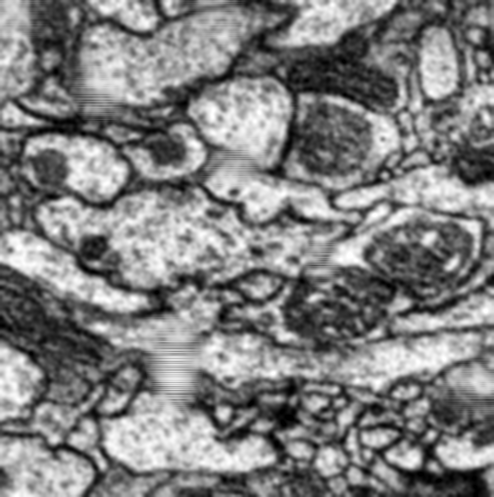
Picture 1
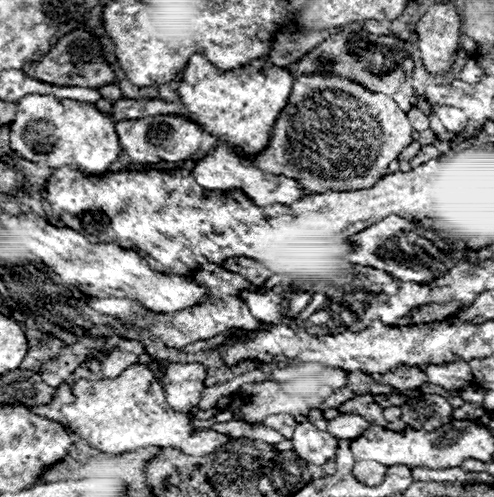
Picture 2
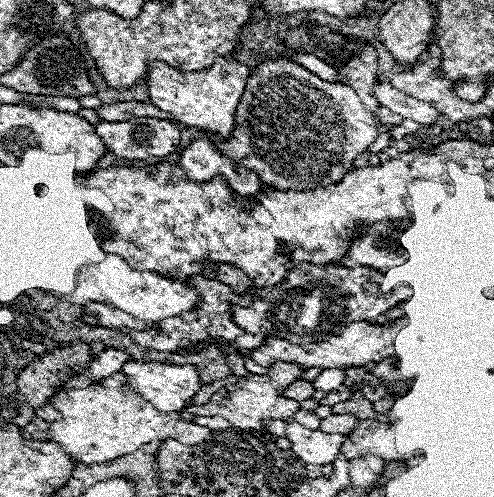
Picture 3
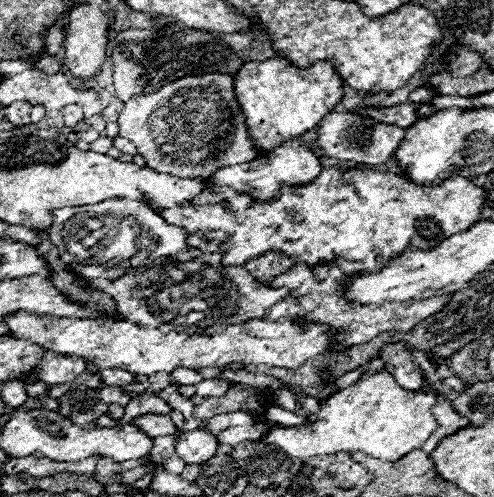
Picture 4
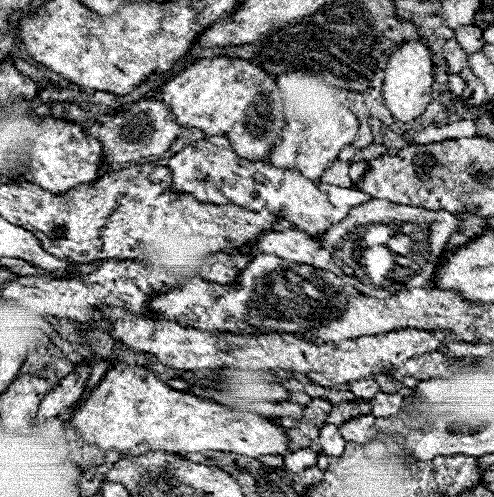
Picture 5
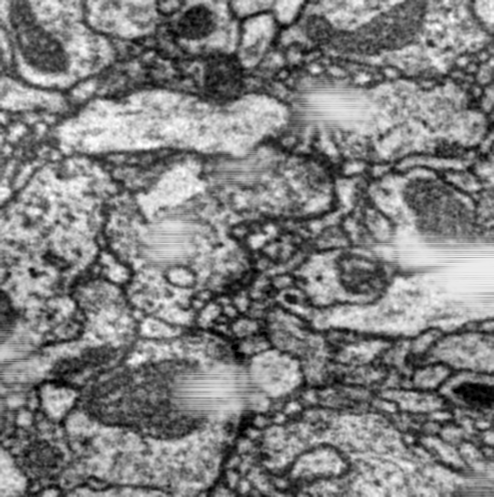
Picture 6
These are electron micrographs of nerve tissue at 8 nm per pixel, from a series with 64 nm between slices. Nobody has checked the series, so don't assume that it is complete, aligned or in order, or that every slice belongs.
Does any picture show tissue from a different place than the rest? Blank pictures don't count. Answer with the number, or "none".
6

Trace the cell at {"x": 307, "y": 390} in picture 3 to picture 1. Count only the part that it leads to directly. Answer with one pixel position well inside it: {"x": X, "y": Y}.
{"x": 314, "y": 404}

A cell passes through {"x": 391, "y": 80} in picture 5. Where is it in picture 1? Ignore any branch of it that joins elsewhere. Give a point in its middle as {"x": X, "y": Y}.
{"x": 439, "y": 61}

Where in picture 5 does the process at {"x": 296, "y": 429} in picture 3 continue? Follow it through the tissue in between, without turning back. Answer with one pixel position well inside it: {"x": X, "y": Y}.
{"x": 297, "y": 461}

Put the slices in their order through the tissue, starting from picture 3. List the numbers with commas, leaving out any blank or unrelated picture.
3, 2, 4, 1, 5

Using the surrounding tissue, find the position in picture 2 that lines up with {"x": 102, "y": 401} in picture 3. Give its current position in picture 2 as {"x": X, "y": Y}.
{"x": 117, "y": 392}

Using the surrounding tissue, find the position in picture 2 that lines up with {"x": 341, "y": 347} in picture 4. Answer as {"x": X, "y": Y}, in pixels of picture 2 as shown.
{"x": 176, "y": 348}

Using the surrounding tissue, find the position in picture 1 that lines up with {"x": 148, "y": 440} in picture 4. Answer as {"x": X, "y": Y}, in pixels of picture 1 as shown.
{"x": 383, "y": 453}

